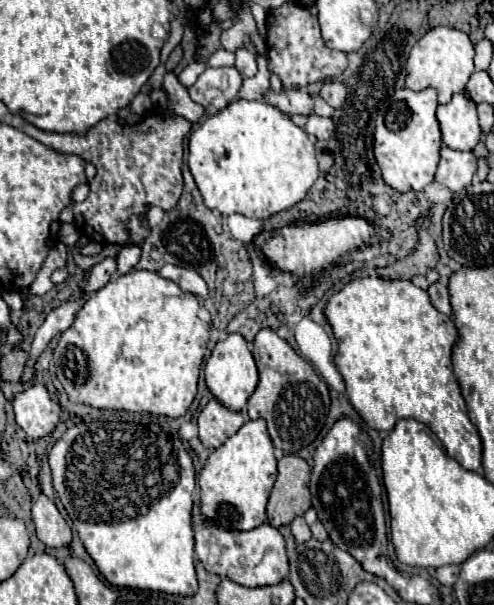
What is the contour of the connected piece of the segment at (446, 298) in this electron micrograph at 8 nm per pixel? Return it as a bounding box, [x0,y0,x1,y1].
[428,283,454,317]

